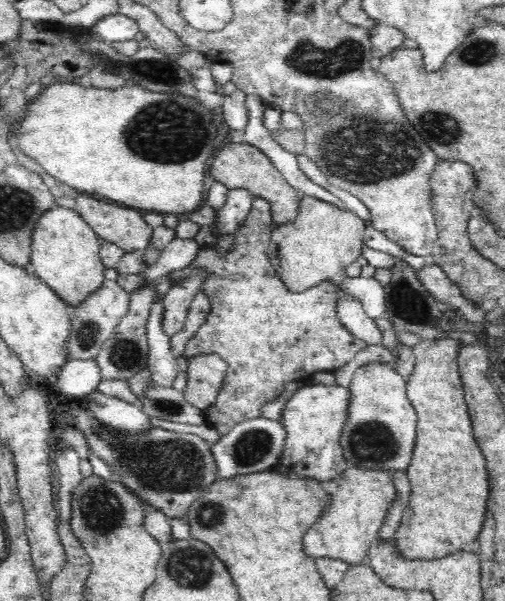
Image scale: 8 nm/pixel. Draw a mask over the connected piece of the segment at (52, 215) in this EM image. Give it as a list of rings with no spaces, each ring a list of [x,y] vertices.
[[[55,204],[41,214],[41,218],[39,218],[33,230],[30,263],[35,268],[34,274],[51,287],[68,305],[79,306],[87,296],[96,292],[104,282],[103,270],[106,268],[100,256],[100,242],[101,239],[93,231],[93,227],[87,224],[76,210]]]

